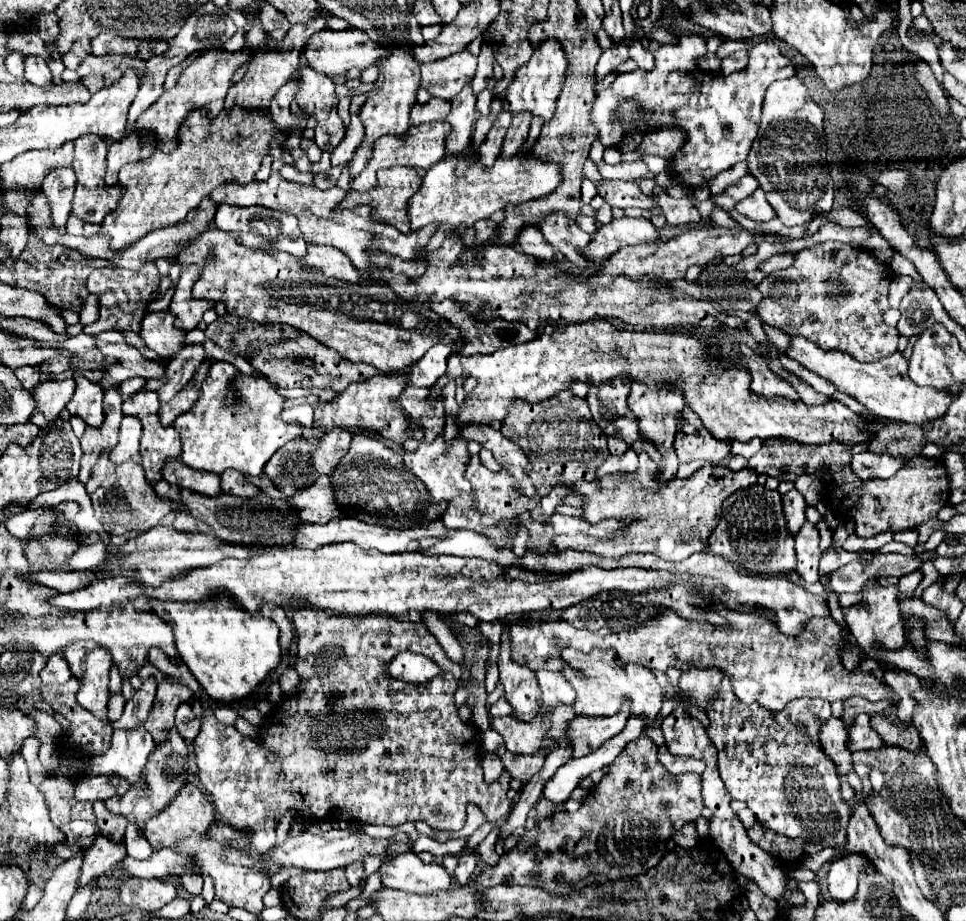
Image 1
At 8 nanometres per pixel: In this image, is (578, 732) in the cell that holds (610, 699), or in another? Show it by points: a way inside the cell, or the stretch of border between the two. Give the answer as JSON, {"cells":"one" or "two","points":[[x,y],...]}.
{"cells":"two","points":[[576,716],[598,717],[614,715],[621,708],[623,699],[626,696],[632,701],[631,710],[633,713]]}

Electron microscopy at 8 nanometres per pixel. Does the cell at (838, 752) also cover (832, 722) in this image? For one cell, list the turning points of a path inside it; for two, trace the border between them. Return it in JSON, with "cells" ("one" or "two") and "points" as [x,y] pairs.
{"cells":"one","points":[[836,737]]}

